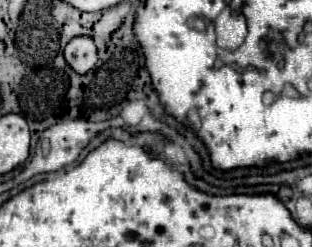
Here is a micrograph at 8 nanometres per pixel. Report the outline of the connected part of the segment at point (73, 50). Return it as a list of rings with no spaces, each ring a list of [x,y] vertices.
[[[86,36],[72,38],[64,48],[64,60],[66,64],[70,64],[70,68],[74,68],[74,72],[88,74],[98,62],[98,54],[92,38]]]

